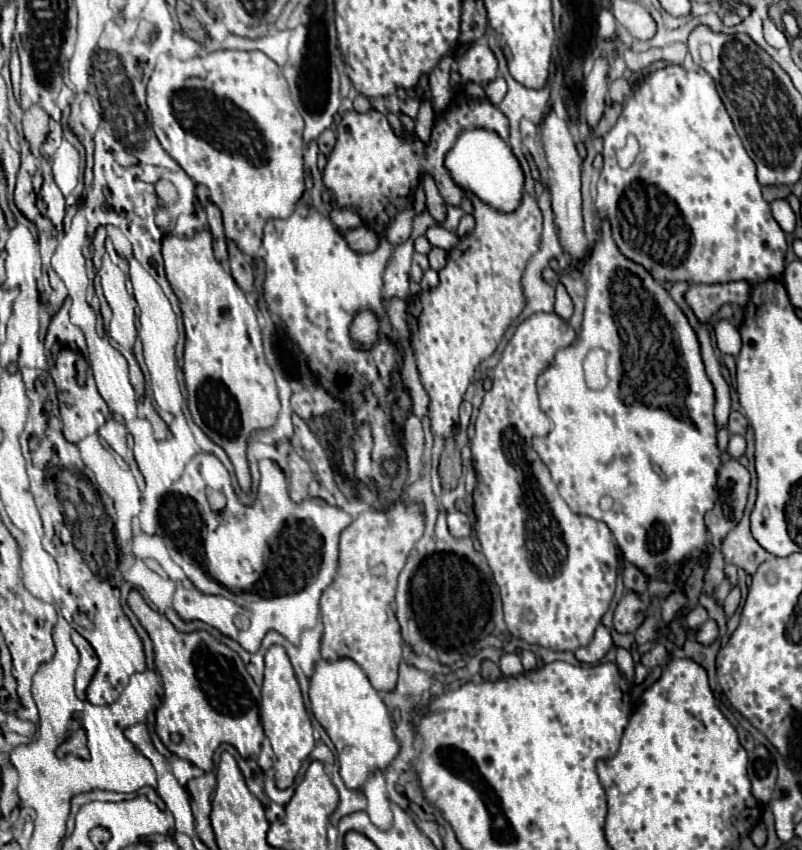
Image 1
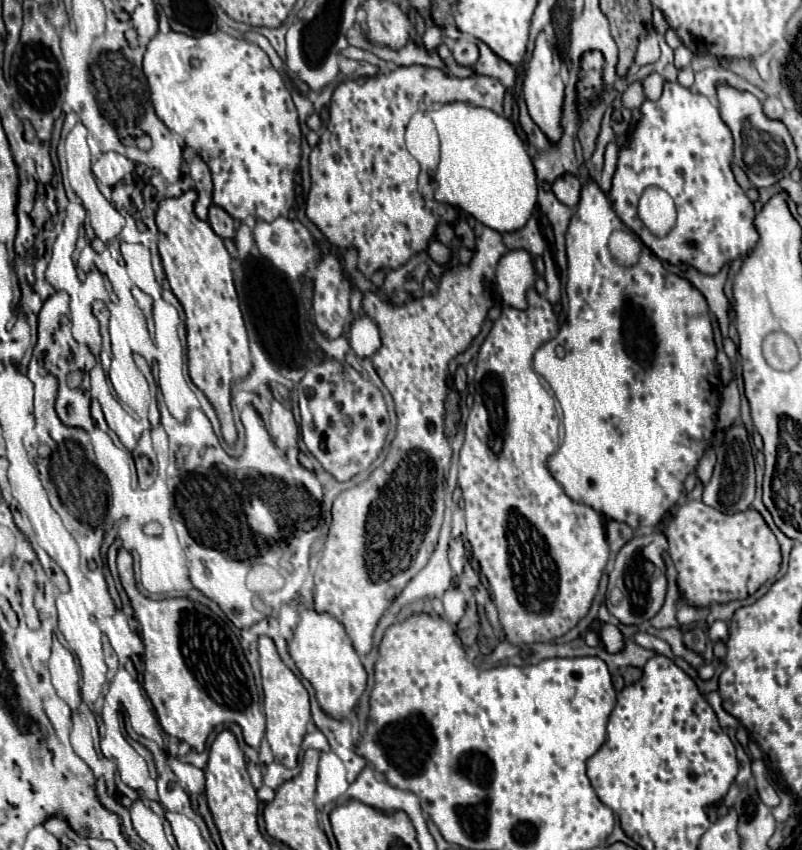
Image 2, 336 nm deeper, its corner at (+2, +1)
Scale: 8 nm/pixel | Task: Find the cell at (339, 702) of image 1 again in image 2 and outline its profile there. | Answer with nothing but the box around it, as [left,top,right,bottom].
[289,609,367,719]

